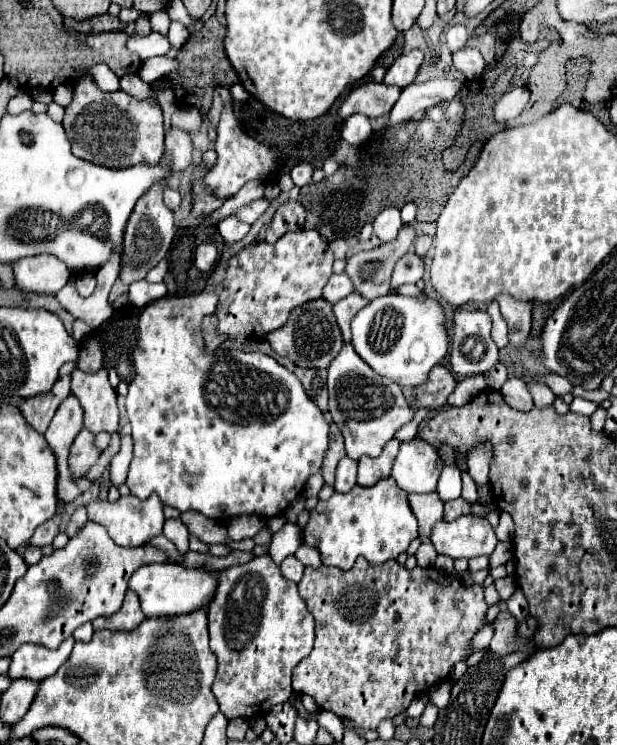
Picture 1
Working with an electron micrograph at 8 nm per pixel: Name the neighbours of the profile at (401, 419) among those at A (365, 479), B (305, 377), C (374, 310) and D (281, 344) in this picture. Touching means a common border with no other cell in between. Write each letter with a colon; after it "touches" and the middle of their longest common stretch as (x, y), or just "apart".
A: touches (378, 454)
B: touches (326, 389)
C: touches (373, 368)
D: touches (336, 356)

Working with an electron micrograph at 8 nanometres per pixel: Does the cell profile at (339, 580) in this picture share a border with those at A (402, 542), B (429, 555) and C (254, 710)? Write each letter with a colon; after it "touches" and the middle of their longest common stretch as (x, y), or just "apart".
A: touches (356, 562)
B: touches (424, 567)
C: touches (313, 639)

